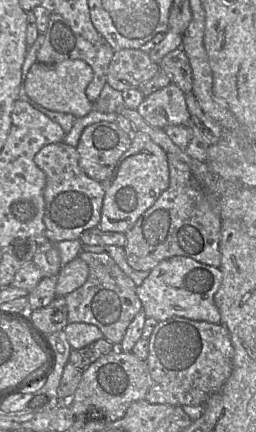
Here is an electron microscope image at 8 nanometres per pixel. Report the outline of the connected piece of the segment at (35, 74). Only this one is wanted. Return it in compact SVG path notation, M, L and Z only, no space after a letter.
M66 60L55 65L34 63L25 81L27 96L40 106L54 112L67 113L79 119L93 110L86 97L86 88L93 78L92 68L82 60Z

